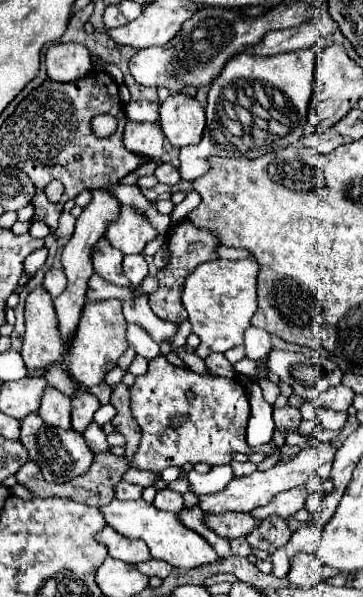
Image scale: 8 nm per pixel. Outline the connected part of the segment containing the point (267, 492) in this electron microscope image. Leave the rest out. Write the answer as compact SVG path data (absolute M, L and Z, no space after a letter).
M313 442L311 448L301 450L293 460L279 462L277 466L273 466L273 468L269 468L269 470L265 470L265 472L255 470L255 472L249 474L249 476L233 478L221 492L199 496L199 504L197 504L197 506L199 506L205 514L251 512L253 508L267 506L275 494L303 486L303 482L305 482L307 478L319 476L319 478L321 478L321 484L323 484L323 482L331 476L333 456L335 456L335 448L333 448L331 444L325 444L325 442Z

